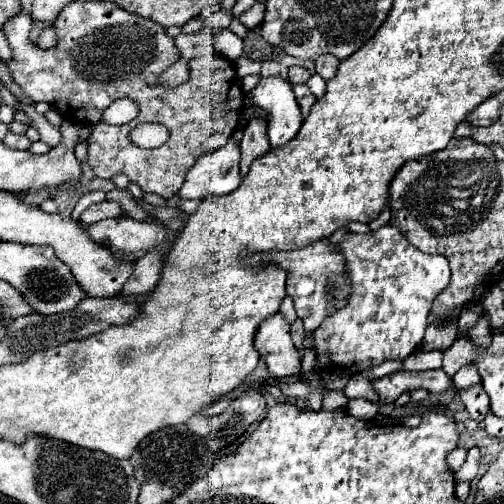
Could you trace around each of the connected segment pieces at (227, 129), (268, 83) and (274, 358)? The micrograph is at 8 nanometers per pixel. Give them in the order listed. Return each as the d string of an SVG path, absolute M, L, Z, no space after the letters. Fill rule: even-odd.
M70 2L68 6L64 6L64 10L58 16L66 16L66 36L58 36L58 42L54 48L50 48L50 52L32 48L32 42L28 40L28 30L30 30L28 14L12 16L8 24L4 24L2 30L14 52L14 58L6 62L14 82L34 102L48 102L60 114L74 118L74 122L78 124L86 124L86 122L94 124L90 146L88 146L88 164L98 178L112 178L114 174L124 172L132 182L140 184L144 192L154 192L162 198L176 196L176 192L184 184L186 172L202 156L222 148L228 142L228 138L234 134L240 122L240 114L244 110L244 92L240 88L240 80L236 76L234 64L216 54L192 58L188 82L178 88L164 88L164 86L158 86L158 76L176 62L176 44L174 44L174 38L166 34L164 26L148 18L134 16L122 10L120 6L116 6L114 2ZM220 70L224 70L224 76L216 76L216 72ZM118 98L132 98L138 104L140 112L138 112L138 118L134 118L128 124L110 126L102 120L102 112ZM140 122L164 124L170 130L168 142L154 150L136 148L130 142L128 132Z
M278 76L262 78L250 92L250 100L254 106L260 106L270 114L268 136L272 148L284 146L298 134L302 126L302 114L300 106L296 104L290 82Z
M280 312L258 326L254 348L264 358L272 376L284 378L300 374L300 358L290 338L290 322Z

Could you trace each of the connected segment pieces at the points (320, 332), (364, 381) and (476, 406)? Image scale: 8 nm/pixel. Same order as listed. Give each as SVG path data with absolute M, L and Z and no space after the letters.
M382 226L370 234L346 234L344 240L336 246L344 254L344 268L350 276L352 292L348 296L346 306L334 310L312 334L312 350L320 354L328 354L332 366L342 370L362 370L370 366L378 366L384 360L404 360L414 350L420 348L428 314L434 298L448 286L450 282L450 266L444 256L428 256L420 254L406 236L396 226Z
M350 376L344 392L350 398L366 398L366 400L378 402L378 394L376 394L376 390L372 386L372 380L366 378L366 376Z
M474 384L474 386L466 388L466 390L458 390L458 394L460 394L460 400L464 402L466 410L470 412L470 416L474 420L478 420L478 422L484 420L484 414L488 410L490 402L488 402L488 396L486 396L482 384Z

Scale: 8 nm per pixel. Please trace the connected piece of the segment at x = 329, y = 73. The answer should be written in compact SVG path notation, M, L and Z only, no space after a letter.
M322 54L320 58L316 58L316 72L318 72L324 80L330 80L330 78L334 78L334 74L336 74L336 70L338 70L338 64L340 64L340 60L338 60L336 56L332 56L332 54Z

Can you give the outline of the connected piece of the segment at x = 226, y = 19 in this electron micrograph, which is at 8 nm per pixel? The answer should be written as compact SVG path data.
M218 10L216 14L212 14L212 18L208 20L208 24L210 24L210 28L212 28L212 30L218 30L218 28L228 28L228 26L230 26L230 22L232 22L232 18L234 18L234 14L232 14L232 12Z

